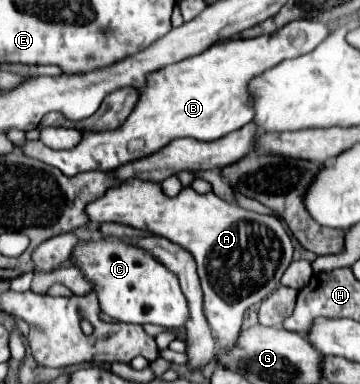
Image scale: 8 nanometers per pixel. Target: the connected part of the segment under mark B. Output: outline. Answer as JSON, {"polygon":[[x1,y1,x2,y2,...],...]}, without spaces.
{"polygon":[[296,20,296,22,286,24,282,30,278,30,272,36,258,36,252,40,238,38,238,40,214,44,208,50,204,50,202,54,196,54,194,58,190,56,186,60,180,60,178,64,168,64,166,68,160,68,158,72,152,72,150,76,146,76,146,84,138,90,138,104,134,106,134,112,130,112,130,116,126,118,126,124,122,124,122,128,118,128,114,132,82,132,82,144,76,144,70,150,52,150,46,144,42,144,40,140,34,140,34,142,26,140,22,146,16,146,16,148,22,150,30,158,38,158,44,164,60,168,66,176,76,176,76,174,88,172,88,170,102,170,102,172,116,170,118,166,122,166,126,162,132,162,132,160,138,160,138,158,158,152,174,138,190,136,190,138,204,140,204,142,218,140,218,138,226,136,226,132,234,132,234,130,242,128,244,124,252,122,254,110,248,104,248,90,246,90,250,78,262,74,264,70,280,64,286,58,298,58,298,56,310,52,328,34,330,34,330,30,322,22]]}

